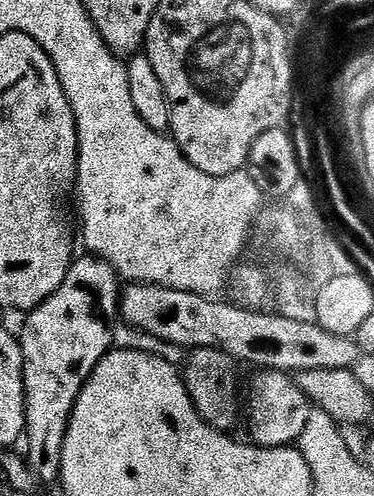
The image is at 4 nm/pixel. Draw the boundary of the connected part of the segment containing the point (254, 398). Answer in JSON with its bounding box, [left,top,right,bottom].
[246,369,313,449]

